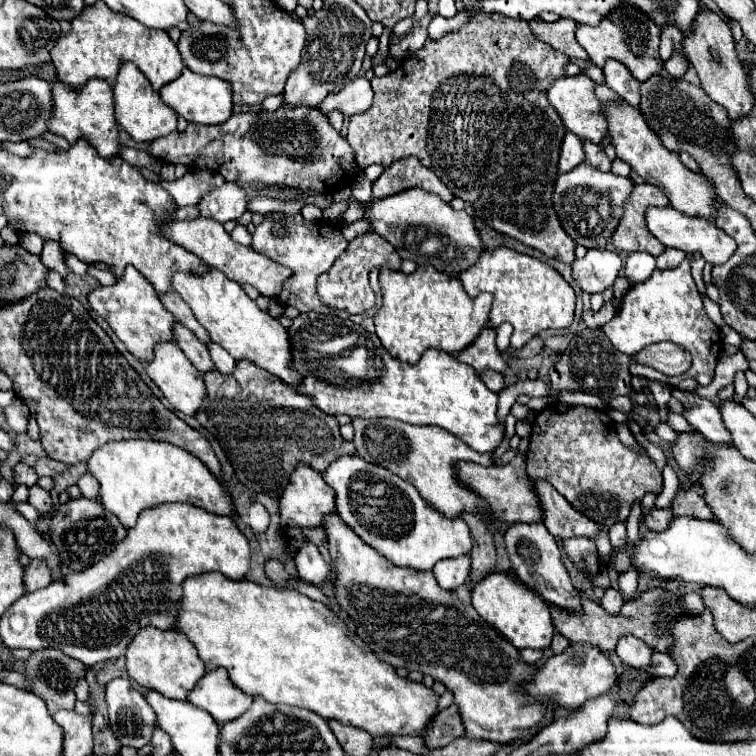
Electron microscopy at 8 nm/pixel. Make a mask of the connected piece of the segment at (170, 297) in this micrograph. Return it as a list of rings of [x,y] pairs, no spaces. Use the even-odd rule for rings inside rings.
[[[169,292],[169,294],[161,294],[161,302],[163,306],[181,322],[185,324],[203,344],[209,344],[211,338],[209,338],[209,332],[205,332],[205,328],[197,322],[197,318],[193,316],[189,304],[177,294],[177,292]]]

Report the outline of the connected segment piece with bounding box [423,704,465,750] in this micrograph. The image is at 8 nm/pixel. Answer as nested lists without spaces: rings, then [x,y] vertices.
[[[451,704],[449,708],[445,708],[441,714],[435,716],[429,732],[425,730],[423,740],[427,742],[427,746],[431,750],[435,748],[443,748],[449,742],[453,742],[455,738],[463,736],[465,726],[461,726],[461,716],[457,714],[457,704]]]

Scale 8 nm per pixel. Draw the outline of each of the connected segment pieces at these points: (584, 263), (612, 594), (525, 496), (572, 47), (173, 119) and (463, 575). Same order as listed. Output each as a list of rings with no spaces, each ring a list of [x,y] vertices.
[[[587,250],[583,258],[577,258],[573,264],[573,280],[583,292],[597,294],[615,282],[623,260],[617,252],[611,250]]]
[[[607,588],[603,598],[601,598],[601,606],[609,612],[609,614],[619,614],[621,606],[623,606],[623,596],[619,590],[613,590],[613,588]]]
[[[517,452],[517,458],[505,466],[479,466],[475,462],[459,462],[457,474],[463,484],[467,484],[473,492],[477,492],[481,498],[489,502],[493,516],[497,516],[495,518],[497,526],[503,524],[503,528],[507,528],[515,522],[531,524],[531,522],[543,520],[543,510],[535,494],[533,480],[527,476],[527,470],[525,470],[525,454]]]
[[[535,18],[529,22],[533,34],[547,42],[549,46],[553,46],[559,52],[565,52],[569,58],[579,58],[579,60],[589,60],[589,54],[579,46],[579,42],[575,40],[575,30],[577,30],[577,22],[569,20],[569,18],[561,18],[553,24],[543,22],[541,18]]]
[[[125,62],[119,70],[117,82],[113,84],[115,92],[115,116],[117,122],[121,124],[123,130],[131,134],[133,140],[137,142],[153,142],[161,136],[167,136],[177,130],[177,112],[169,108],[161,98],[159,92],[155,92],[149,84],[149,80],[135,68],[135,64]]]
[[[459,556],[459,558],[439,560],[433,566],[433,574],[441,588],[455,590],[469,578],[469,568],[471,568],[471,556]]]

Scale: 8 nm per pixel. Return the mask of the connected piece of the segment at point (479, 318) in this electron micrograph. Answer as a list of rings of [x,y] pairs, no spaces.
[[[419,268],[413,274],[381,270],[379,286],[383,306],[375,316],[375,332],[385,350],[407,364],[417,364],[421,354],[429,348],[459,354],[489,322],[491,296],[477,296],[471,300],[455,276],[441,274],[433,268]]]

